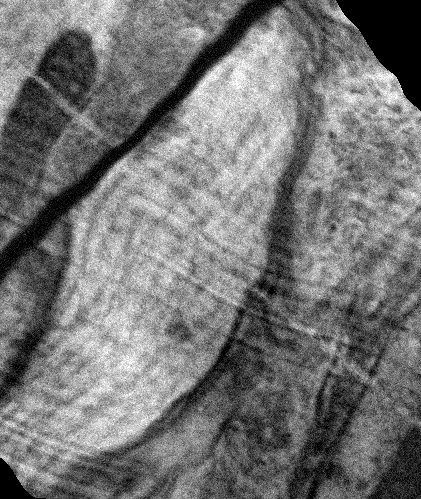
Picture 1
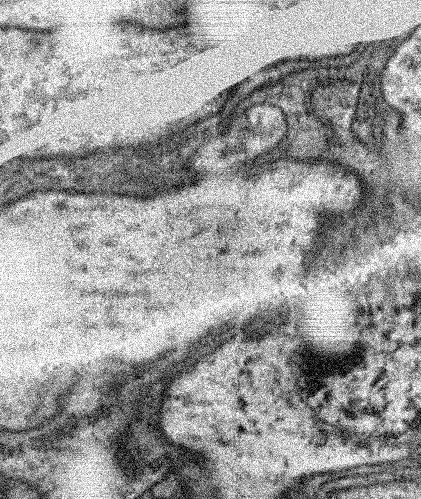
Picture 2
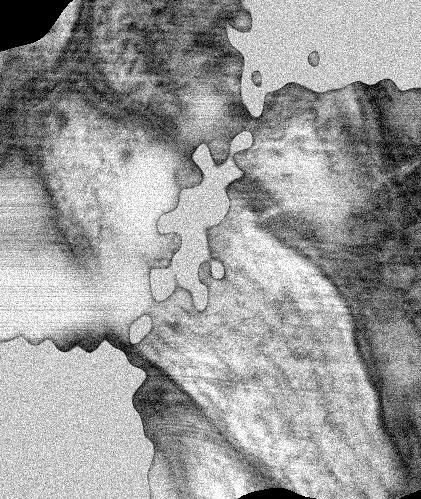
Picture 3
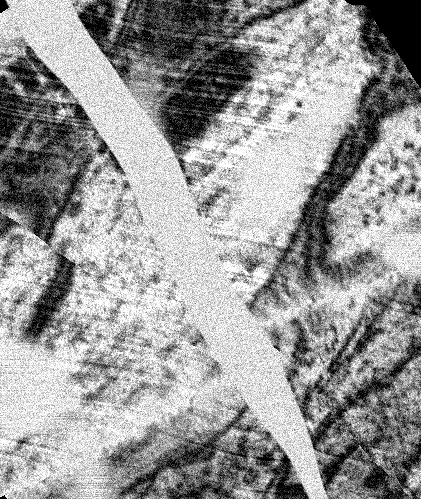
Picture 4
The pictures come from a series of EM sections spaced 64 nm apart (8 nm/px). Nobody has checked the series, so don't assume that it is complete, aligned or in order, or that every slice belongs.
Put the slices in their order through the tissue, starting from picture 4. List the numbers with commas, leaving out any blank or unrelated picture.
4, 1, 3, 2

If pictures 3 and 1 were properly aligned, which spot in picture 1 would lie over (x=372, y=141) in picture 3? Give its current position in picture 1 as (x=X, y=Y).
(x=356, y=330)

